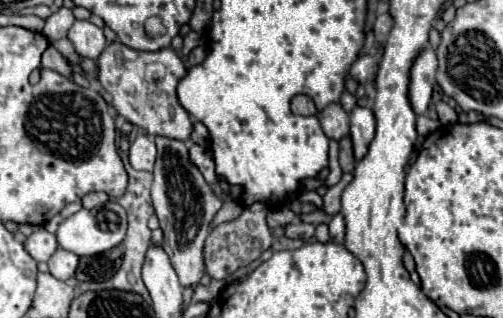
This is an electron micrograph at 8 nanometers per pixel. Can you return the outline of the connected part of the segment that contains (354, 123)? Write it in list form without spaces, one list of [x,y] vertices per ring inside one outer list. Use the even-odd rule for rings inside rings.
[[[356,106],[350,114],[350,136],[354,142],[354,160],[360,162],[368,154],[368,146],[376,134],[376,118],[372,110]]]

